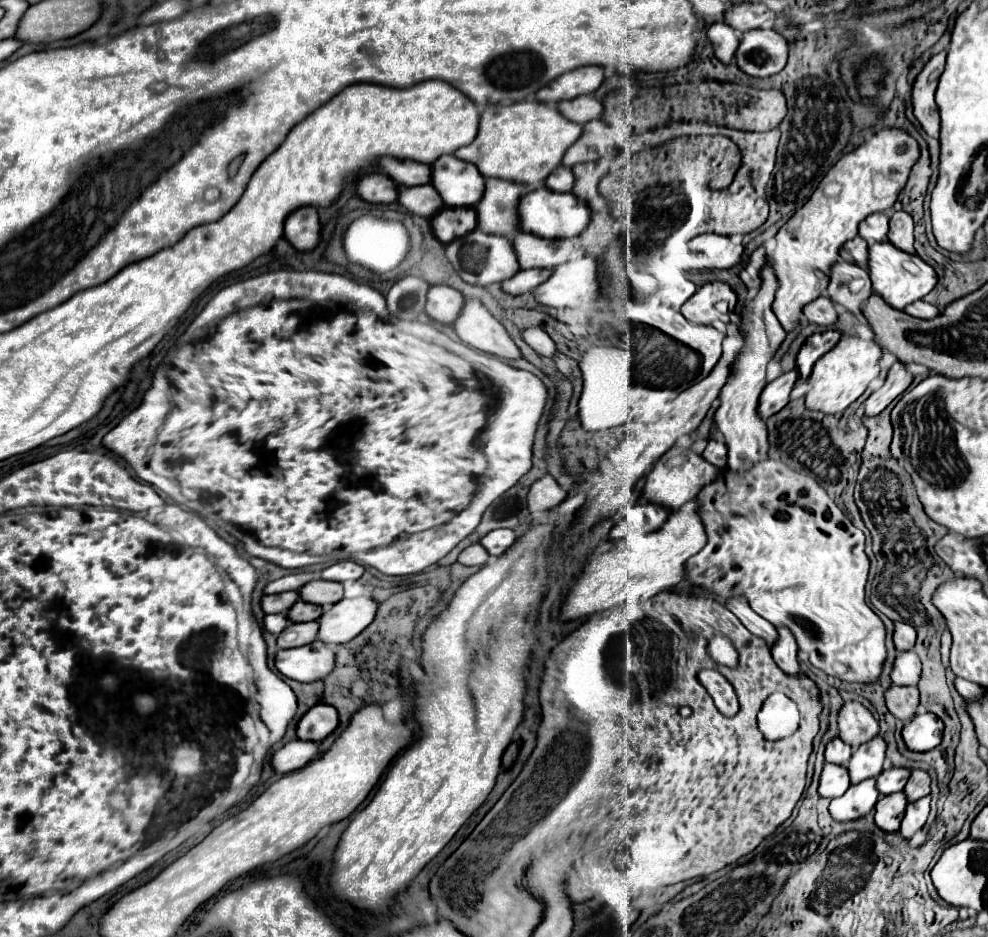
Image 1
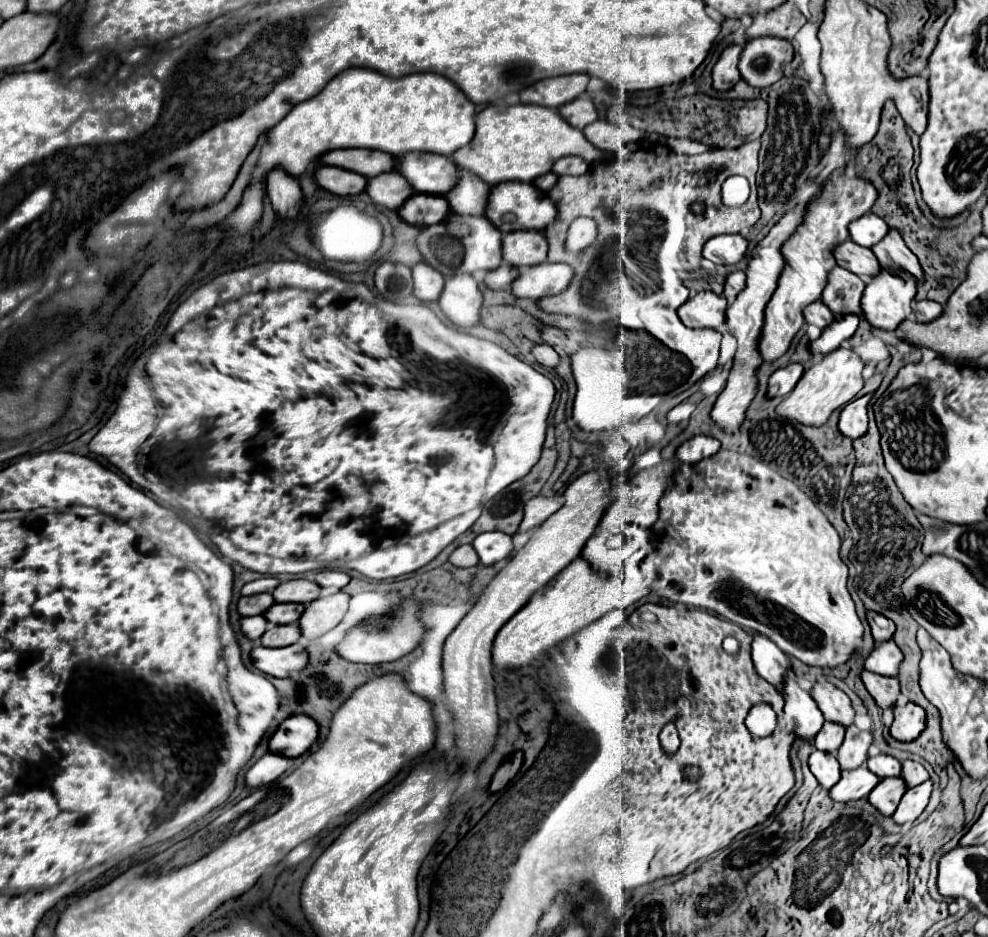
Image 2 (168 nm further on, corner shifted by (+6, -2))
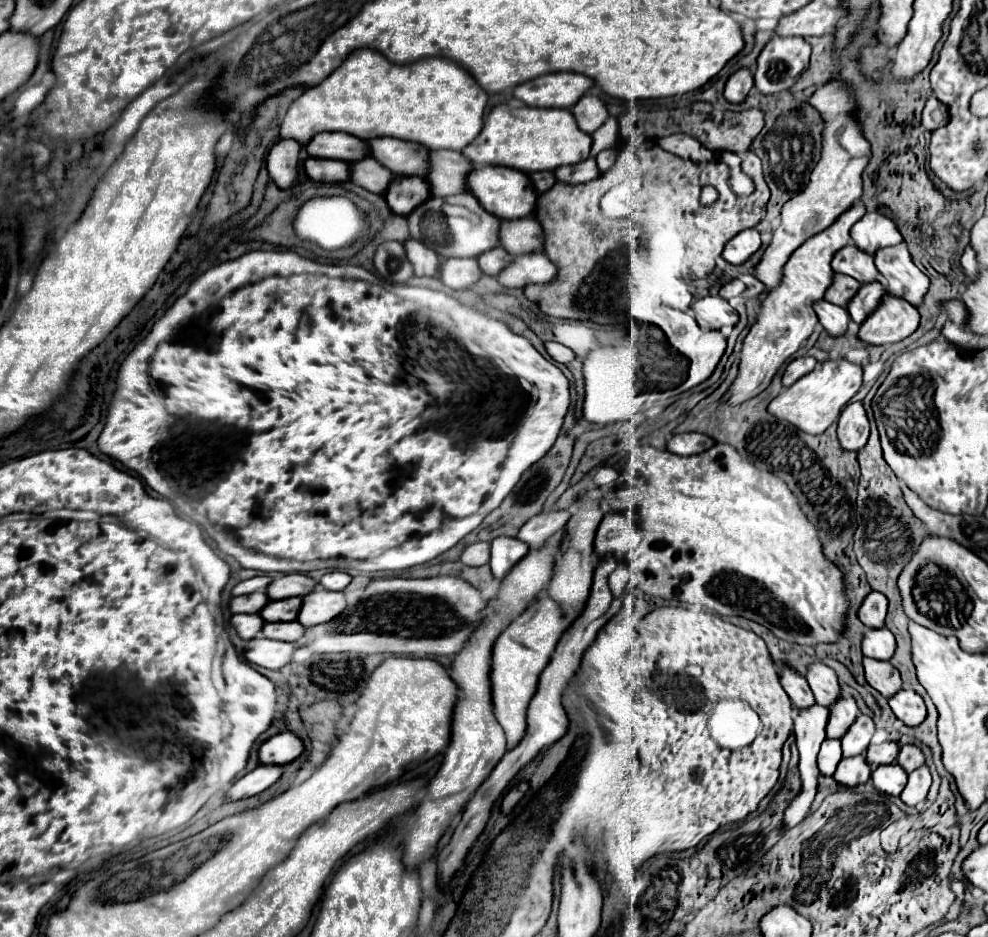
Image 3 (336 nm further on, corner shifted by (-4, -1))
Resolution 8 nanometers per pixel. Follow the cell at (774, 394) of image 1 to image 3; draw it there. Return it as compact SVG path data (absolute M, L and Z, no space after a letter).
M797 357L797 359L793 359L787 365L785 373L783 373L783 387L791 387L803 375L807 375L809 371L813 371L813 367L815 367L815 359L813 357Z

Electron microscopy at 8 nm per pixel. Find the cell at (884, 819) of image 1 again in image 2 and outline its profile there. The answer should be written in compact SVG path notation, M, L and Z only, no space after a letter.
M901 776L895 778L881 778L881 782L875 786L875 790L871 790L871 794L867 796L867 800L885 816L891 816L901 800L901 796L905 794L907 784L903 782Z

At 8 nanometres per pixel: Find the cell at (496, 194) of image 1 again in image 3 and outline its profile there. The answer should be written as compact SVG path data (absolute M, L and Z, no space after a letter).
M431 151L431 173L427 177L431 193L435 197L449 197L469 193L467 177L473 171L473 163L459 151Z

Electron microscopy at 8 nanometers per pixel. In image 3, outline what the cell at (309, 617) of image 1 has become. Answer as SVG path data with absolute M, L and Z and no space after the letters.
M301 597L269 601L269 605L261 609L261 617L265 617L265 621L295 621L301 611L301 601Z

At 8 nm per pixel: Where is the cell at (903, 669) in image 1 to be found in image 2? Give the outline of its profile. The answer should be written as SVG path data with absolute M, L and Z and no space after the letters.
M893 640L875 642L875 648L865 658L865 670L883 674L883 676L897 676L901 660L903 660L903 654Z

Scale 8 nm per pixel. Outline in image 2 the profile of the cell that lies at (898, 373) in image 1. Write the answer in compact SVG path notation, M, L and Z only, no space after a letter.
M869 394L861 396L857 400L851 400L839 416L839 432L843 432L847 438L857 440L867 432L867 402Z

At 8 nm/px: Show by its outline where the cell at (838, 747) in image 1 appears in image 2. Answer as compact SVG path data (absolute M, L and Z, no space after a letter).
M825 722L819 734L815 736L815 748L823 752L835 752L845 736L845 726L839 726L837 722Z

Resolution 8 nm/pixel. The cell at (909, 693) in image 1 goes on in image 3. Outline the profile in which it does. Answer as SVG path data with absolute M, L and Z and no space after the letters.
M869 657L863 659L863 667L865 667L865 679L867 683L877 689L883 697L893 697L897 691L901 691L901 677L897 673L897 669L887 663L887 661L873 661Z

